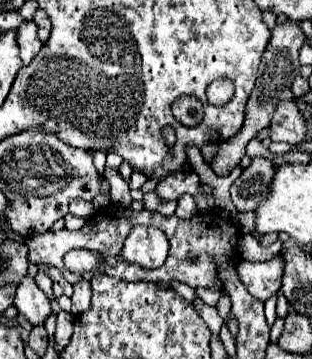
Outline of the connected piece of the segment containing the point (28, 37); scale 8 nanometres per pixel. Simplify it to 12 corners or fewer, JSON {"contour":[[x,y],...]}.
{"contour":[[26,21],[18,31],[20,59],[24,65],[42,47],[36,25]]}

